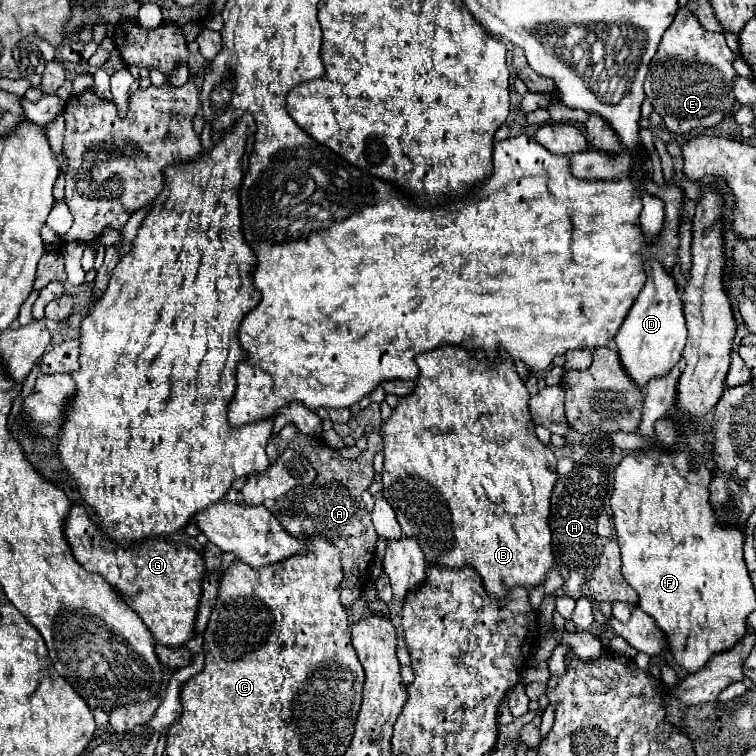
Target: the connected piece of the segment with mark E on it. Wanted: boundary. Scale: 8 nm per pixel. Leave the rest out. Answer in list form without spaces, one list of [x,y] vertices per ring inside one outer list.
[[[684,6],[678,10],[672,26],[664,32],[658,50],[650,62],[644,80],[644,94],[652,102],[672,134],[714,128],[736,112],[734,82],[738,78],[732,62],[738,58],[724,40],[724,34],[702,28],[696,14]]]

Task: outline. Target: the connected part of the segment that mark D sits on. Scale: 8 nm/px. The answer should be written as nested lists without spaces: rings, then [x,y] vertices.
[[[646,262],[646,276],[648,280],[644,290],[640,292],[624,324],[614,336],[622,368],[626,370],[630,380],[638,384],[638,388],[644,388],[652,378],[666,376],[666,372],[670,372],[678,364],[686,344],[682,300],[674,278],[658,262]]]

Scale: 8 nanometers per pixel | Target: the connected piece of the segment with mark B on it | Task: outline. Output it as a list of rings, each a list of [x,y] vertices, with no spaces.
[[[440,346],[432,352],[424,352],[416,356],[418,364],[418,380],[412,394],[398,400],[398,406],[392,410],[392,416],[382,422],[380,434],[384,442],[384,472],[382,472],[382,484],[384,484],[384,496],[392,504],[396,518],[402,526],[402,532],[410,538],[416,538],[422,552],[426,554],[428,564],[444,564],[452,568],[472,566],[482,576],[484,588],[492,598],[502,600],[508,592],[508,588],[520,584],[526,588],[534,588],[536,584],[544,584],[546,572],[554,566],[554,554],[552,554],[552,534],[548,528],[548,516],[550,516],[550,494],[558,480],[556,474],[556,456],[554,452],[540,444],[540,440],[534,434],[534,422],[528,412],[528,390],[524,388],[514,362],[510,356],[500,350],[496,356],[496,364],[492,364],[484,350],[466,350],[462,346]]]

